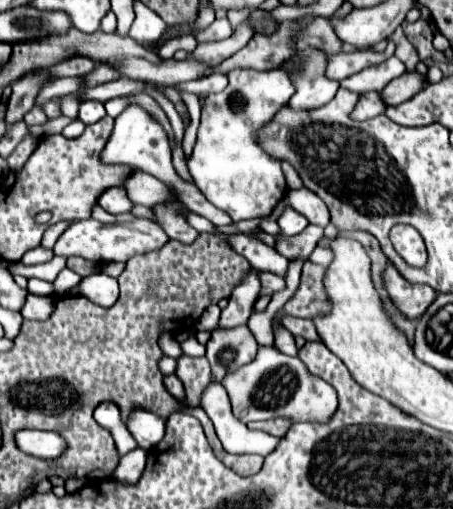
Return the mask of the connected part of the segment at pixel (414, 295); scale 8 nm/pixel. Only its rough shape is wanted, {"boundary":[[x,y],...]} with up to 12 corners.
{"boundary":[[393,264],[383,278],[395,306],[409,318],[435,300],[431,286],[409,284]]}

